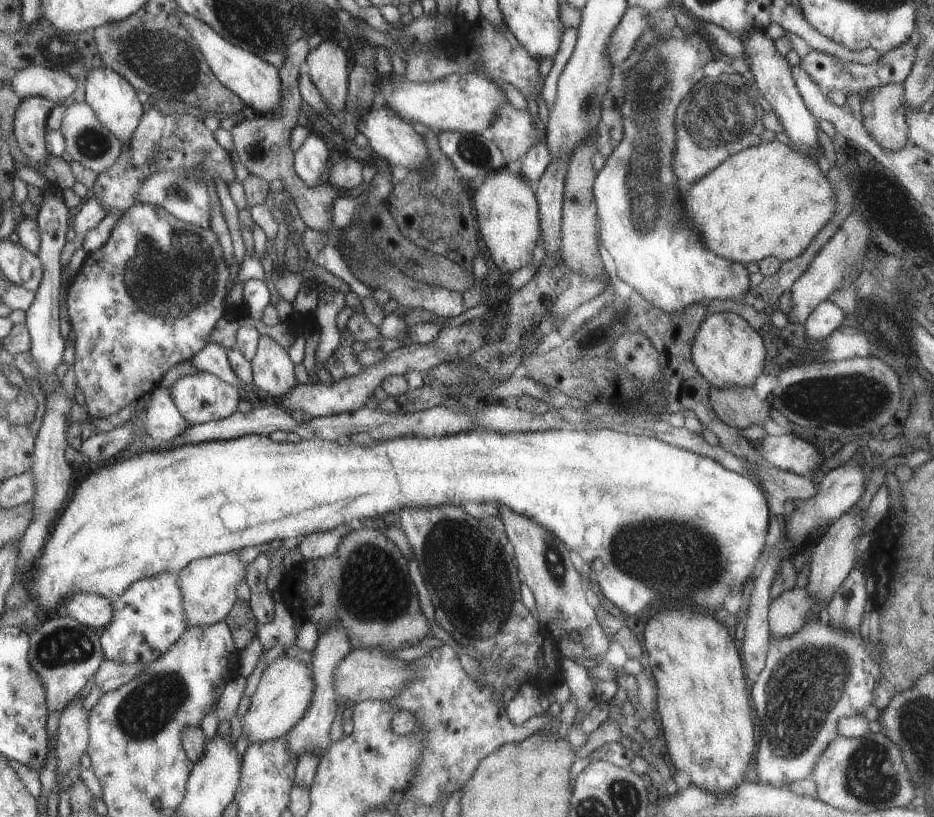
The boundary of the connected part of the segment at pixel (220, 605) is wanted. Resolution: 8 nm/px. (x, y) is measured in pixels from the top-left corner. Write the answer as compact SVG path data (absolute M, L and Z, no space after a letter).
M238 551L205 556L190 561L177 572L178 587L185 603L186 626L209 626L223 620L234 606L235 586L246 575L246 564L237 556Z

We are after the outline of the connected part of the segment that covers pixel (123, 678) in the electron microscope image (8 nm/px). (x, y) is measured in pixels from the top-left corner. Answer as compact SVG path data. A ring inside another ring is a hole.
M106 659L99 667L93 686L97 686L103 693L117 690L123 686L123 683L138 675L145 667L146 663L125 664L123 661L115 662Z

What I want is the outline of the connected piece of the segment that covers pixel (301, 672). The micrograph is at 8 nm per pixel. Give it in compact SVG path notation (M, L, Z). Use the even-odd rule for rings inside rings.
M283 654L274 658L260 674L256 689L248 698L249 708L240 719L241 734L247 736L248 744L265 742L285 736L302 720L313 698L314 679L307 663Z

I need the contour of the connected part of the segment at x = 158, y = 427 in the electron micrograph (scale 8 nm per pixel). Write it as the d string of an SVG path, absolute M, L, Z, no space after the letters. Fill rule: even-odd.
M163 387L153 389L151 403L144 412L144 431L153 440L169 442L192 424L180 415L169 391Z

